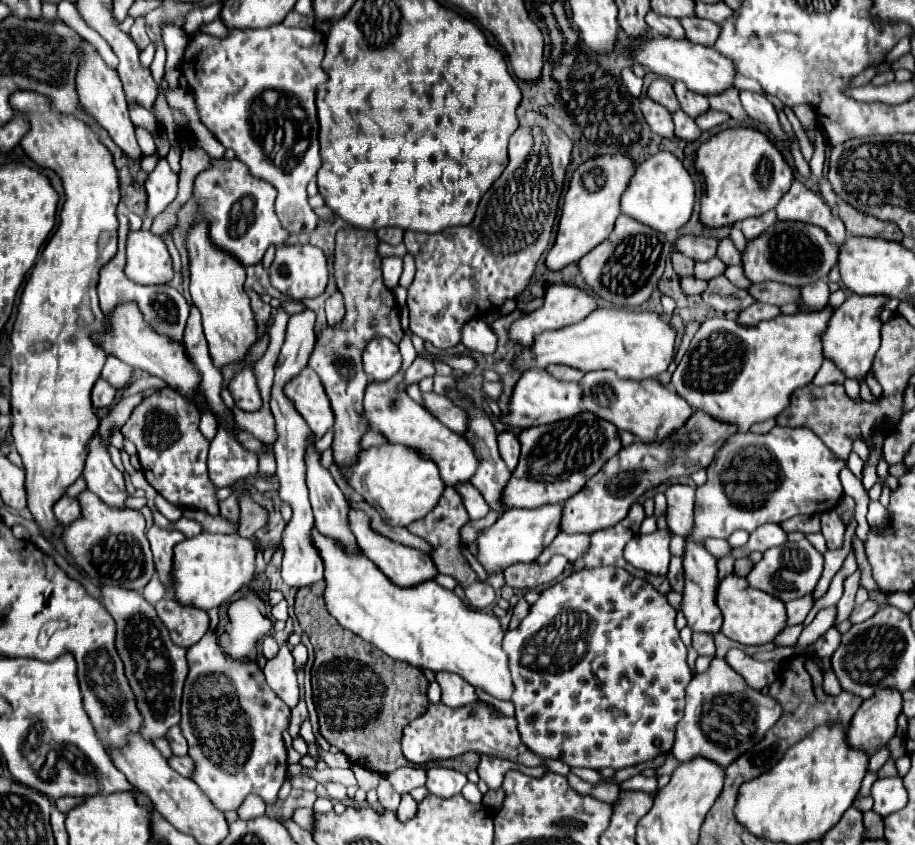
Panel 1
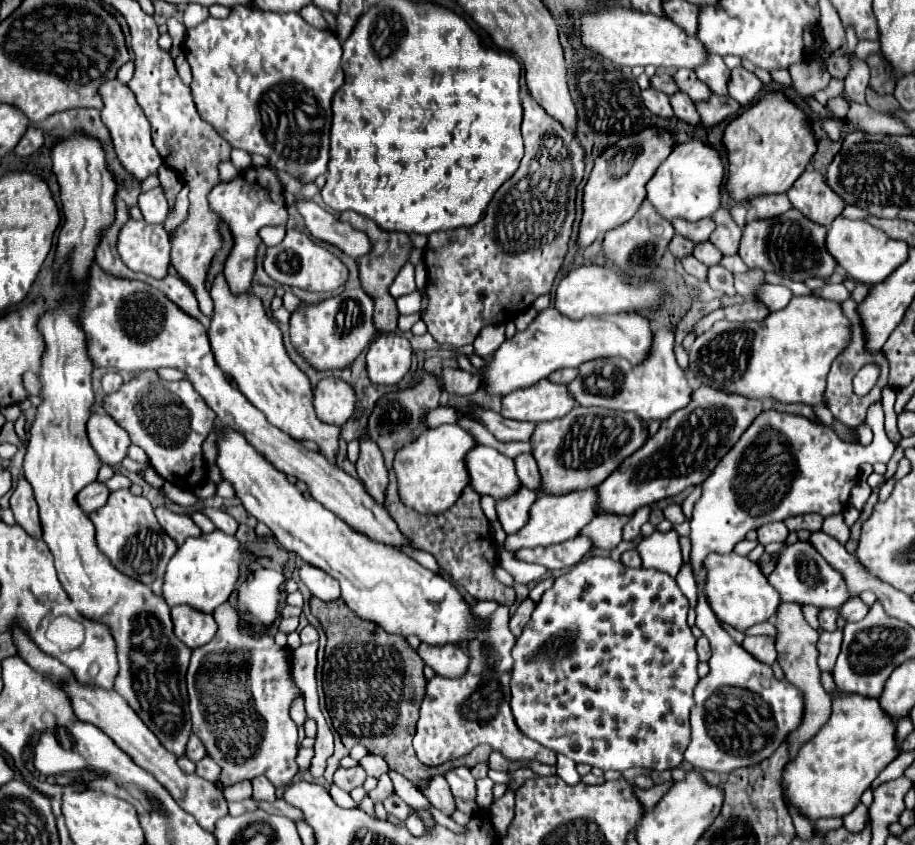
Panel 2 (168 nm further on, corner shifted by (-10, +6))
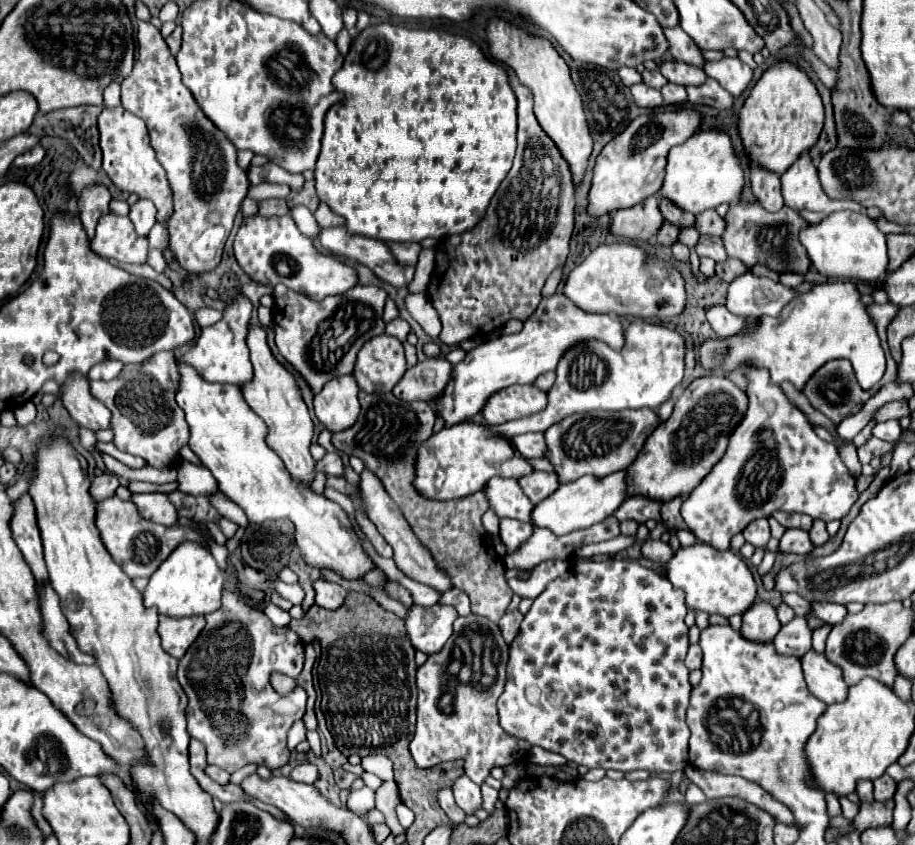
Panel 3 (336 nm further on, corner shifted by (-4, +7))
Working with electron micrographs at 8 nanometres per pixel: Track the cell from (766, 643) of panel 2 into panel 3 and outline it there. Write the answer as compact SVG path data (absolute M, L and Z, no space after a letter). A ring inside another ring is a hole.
M757 601L753 605L753 609L749 609L743 615L743 627L741 627L741 635L749 637L749 641L755 643L771 643L777 635L777 631L781 629L781 623L777 619L775 609L769 603Z

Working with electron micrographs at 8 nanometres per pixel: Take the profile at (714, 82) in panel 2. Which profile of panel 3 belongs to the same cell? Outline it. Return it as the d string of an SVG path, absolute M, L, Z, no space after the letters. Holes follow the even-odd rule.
M679 27L665 29L665 35L667 35L669 43L671 43L669 53L673 55L673 59L703 69L705 57L703 57L703 53L701 53L701 49L697 47L697 43L695 43L693 39L689 39L689 35L687 35L683 29L679 29Z

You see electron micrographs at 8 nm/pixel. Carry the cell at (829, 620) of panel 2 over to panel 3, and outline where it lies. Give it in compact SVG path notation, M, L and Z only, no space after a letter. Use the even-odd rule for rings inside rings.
M791 593L791 595L783 595L783 601L795 611L795 615L799 615L799 617L809 617L809 613L811 613L811 603L807 603L801 595L797 595L797 593Z

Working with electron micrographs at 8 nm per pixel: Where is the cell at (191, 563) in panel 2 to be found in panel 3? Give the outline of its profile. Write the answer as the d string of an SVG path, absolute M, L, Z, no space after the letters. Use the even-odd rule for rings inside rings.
M183 541L167 557L167 561L151 575L149 585L143 593L147 607L157 607L159 613L169 617L185 615L207 615L221 607L221 591L225 583L225 573L217 565L209 547L201 541Z

